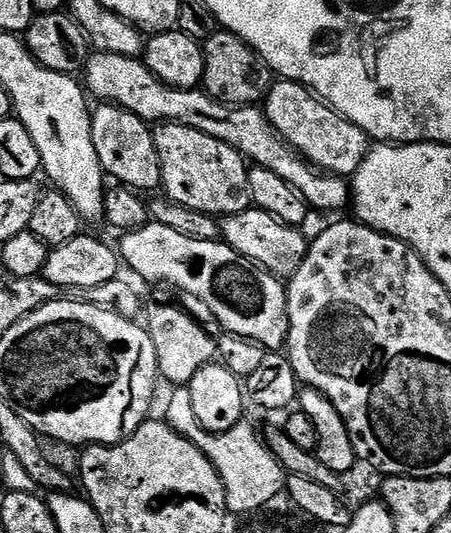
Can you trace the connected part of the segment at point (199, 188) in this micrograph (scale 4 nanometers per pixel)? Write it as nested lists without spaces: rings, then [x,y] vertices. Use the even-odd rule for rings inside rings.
[[[188,125],[154,126],[155,146],[161,165],[161,189],[166,200],[193,211],[212,215],[240,213],[252,208],[248,162],[229,143],[221,143]]]

